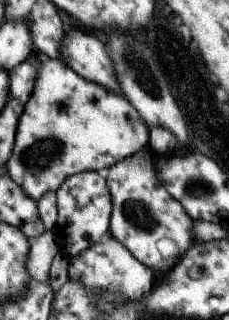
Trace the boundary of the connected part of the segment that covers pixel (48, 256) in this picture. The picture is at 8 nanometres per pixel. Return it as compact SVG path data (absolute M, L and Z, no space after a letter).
M51 231L41 233L29 246L24 269L31 279L48 284L49 267L57 250Z

